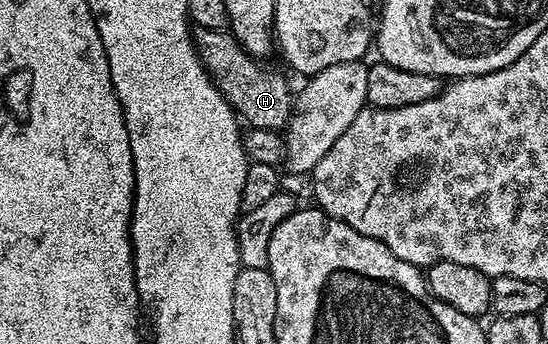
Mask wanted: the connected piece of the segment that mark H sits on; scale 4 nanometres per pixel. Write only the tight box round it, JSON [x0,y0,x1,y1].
[194,29,294,132]

